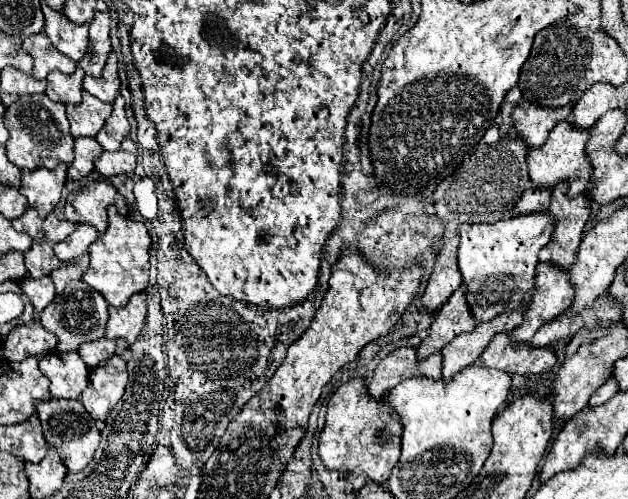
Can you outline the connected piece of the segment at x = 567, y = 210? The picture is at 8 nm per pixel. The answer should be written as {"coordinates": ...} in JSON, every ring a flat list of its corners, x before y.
{"coordinates":[[556,184,552,190,548,212,556,218,556,228,548,246,540,252,540,262,552,262,564,270,570,270,592,208,586,204,586,190,574,196,574,200,570,200,566,192,568,184]]}

